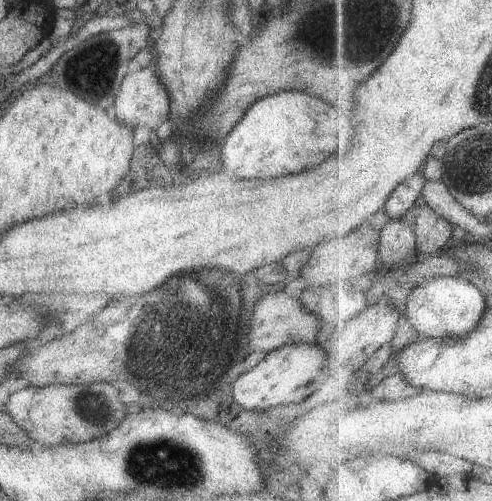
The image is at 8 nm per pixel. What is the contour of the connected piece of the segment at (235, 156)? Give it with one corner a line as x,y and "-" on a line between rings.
278,91
253,102
223,139
222,164
238,178
274,178
318,166
330,154
346,154
354,126
350,112
330,108
320,98
300,91

